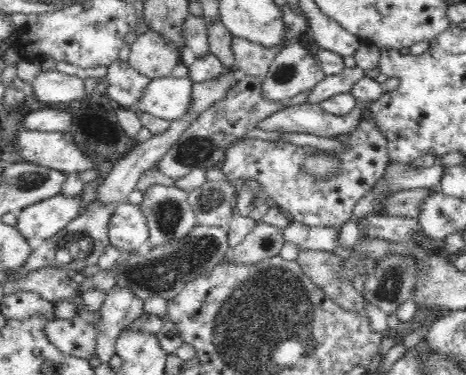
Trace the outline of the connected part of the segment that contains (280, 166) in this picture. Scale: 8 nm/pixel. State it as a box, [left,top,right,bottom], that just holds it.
[220,116,390,229]

